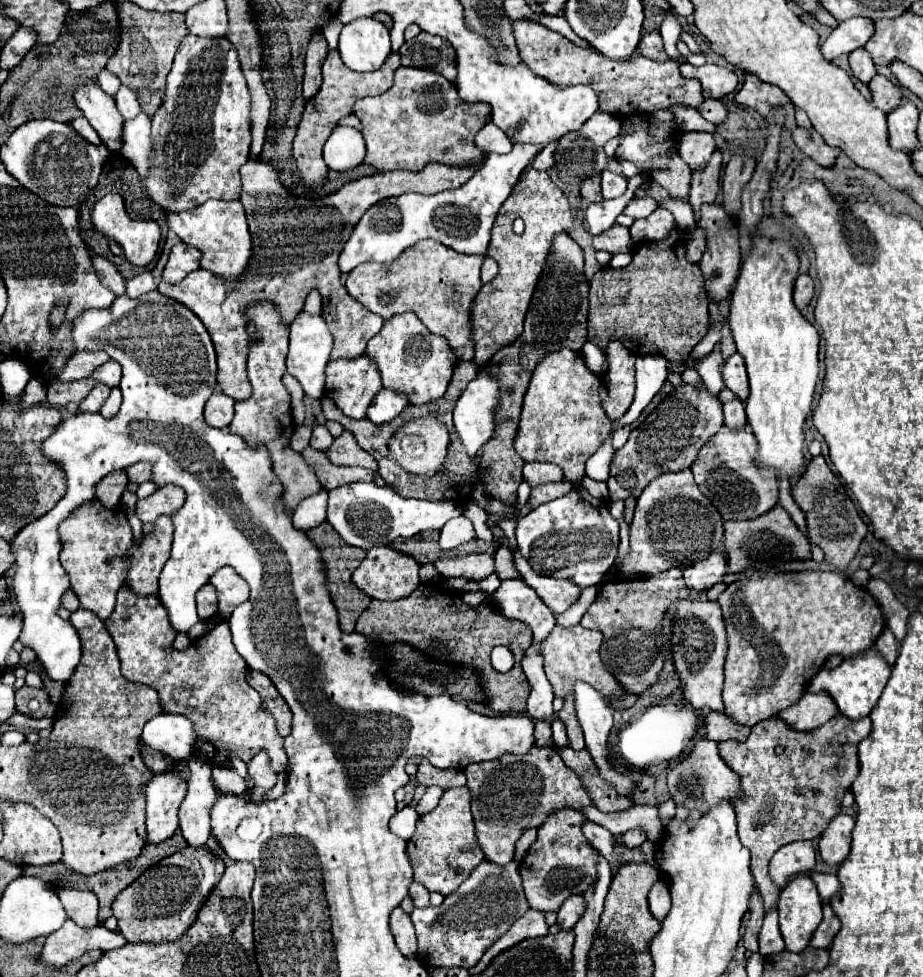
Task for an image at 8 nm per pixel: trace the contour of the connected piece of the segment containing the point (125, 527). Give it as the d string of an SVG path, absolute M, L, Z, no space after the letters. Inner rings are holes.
M98 499L74 509L58 527L62 551L60 561L70 577L70 589L78 595L84 609L94 611L106 621L116 605L116 593L124 585L130 569L132 529L126 517L116 509L106 509Z

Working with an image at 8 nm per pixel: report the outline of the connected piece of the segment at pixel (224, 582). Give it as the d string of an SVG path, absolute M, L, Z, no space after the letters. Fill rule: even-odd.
M232 567L218 569L210 577L210 583L216 587L218 605L222 607L224 619L230 617L230 613L236 609L236 605L240 605L248 599L248 583L238 573L234 573Z

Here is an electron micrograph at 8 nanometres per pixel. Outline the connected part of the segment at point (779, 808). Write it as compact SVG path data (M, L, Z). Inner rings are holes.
M836 713L822 727L800 733L800 731L790 729L778 717L772 717L768 721L762 721L756 727L752 727L748 739L742 743L738 743L738 741L720 741L718 743L720 757L724 759L724 763L734 773L740 775L740 795L736 797L736 801L732 801L734 811L736 811L736 821L738 821L738 837L752 853L750 869L760 887L766 911L772 909L778 901L776 885L768 877L768 861L772 859L776 849L780 849L782 845L818 837L828 827L832 817L836 817L840 813L840 797L844 795L844 791L850 789L852 781L858 775L858 755L856 755L858 743L870 733L870 727L872 727L872 723L868 717L860 719L860 721L848 721L844 715ZM776 745L782 745L784 753L778 755ZM820 749L824 749L824 771L820 767L820 755L822 755Z

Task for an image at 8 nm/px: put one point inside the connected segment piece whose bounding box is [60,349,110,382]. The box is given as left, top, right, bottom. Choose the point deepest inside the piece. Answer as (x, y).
(81, 365)

